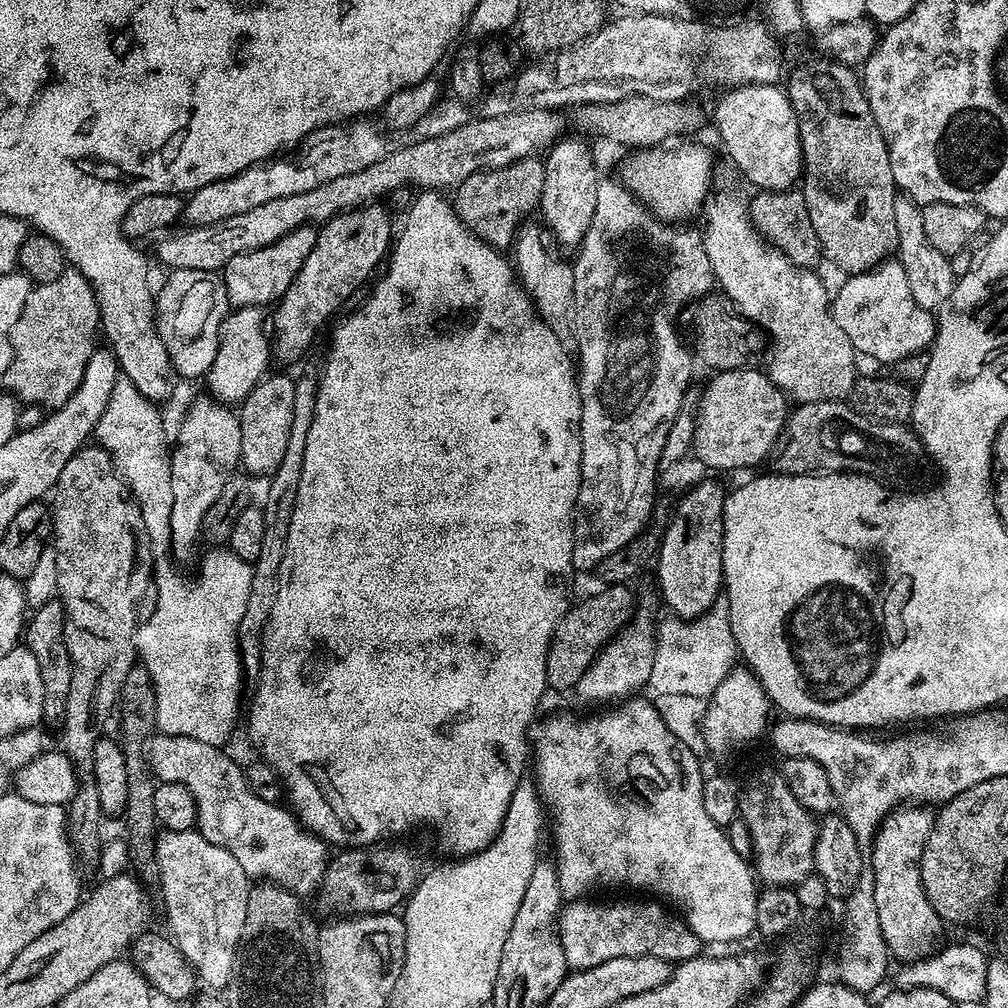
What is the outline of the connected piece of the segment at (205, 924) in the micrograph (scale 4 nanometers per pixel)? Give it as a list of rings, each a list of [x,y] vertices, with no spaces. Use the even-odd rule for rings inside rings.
[[[193,830],[191,832],[161,831],[159,835],[157,835],[154,843],[156,846],[156,871],[159,874],[159,883],[162,882],[164,886],[164,902],[168,906],[168,924],[172,927],[172,932],[170,931],[171,939],[174,941],[178,951],[184,955],[185,960],[192,965],[197,977],[199,977],[203,983],[205,980],[205,982],[212,987],[209,989],[224,990],[227,988],[228,983],[231,982],[233,968],[236,967],[237,948],[239,946],[242,928],[245,925],[247,900],[250,889],[248,876],[242,870],[242,866],[238,866],[238,858],[234,858],[234,854],[230,854],[230,850],[226,850],[222,846],[210,842],[199,830]]]

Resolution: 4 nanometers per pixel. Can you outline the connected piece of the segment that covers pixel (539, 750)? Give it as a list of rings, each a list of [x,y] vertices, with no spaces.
[[[629,699],[621,703],[621,708],[608,712],[605,716],[592,716],[576,725],[572,720],[552,720],[544,728],[544,737],[534,744],[534,764],[536,760],[536,777],[534,783],[543,807],[552,811],[552,820],[556,823],[556,856],[554,863],[560,879],[560,891],[565,897],[580,898],[591,888],[608,888],[611,884],[625,884],[628,888],[641,888],[641,893],[663,898],[669,905],[677,904],[681,908],[682,919],[688,929],[700,939],[701,945],[732,944],[735,940],[744,940],[755,933],[755,904],[758,895],[758,884],[754,879],[753,869],[745,857],[739,856],[728,840],[728,833],[714,822],[710,822],[710,814],[706,814],[706,806],[702,806],[702,786],[706,779],[700,773],[701,761],[686,747],[682,747],[674,734],[667,728],[655,703],[647,704],[644,700]]]

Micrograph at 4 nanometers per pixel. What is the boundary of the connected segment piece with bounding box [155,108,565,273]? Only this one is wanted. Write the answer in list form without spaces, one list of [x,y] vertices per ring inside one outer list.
[[[530,108],[505,116],[469,119],[467,124],[458,126],[458,130],[450,130],[450,134],[429,140],[417,139],[416,144],[408,144],[397,152],[396,149],[389,151],[372,166],[366,166],[366,170],[334,178],[334,182],[306,190],[306,194],[274,198],[274,202],[254,206],[254,210],[246,210],[246,214],[234,214],[234,218],[222,218],[222,222],[214,222],[210,226],[189,227],[184,230],[188,232],[176,232],[173,236],[161,235],[155,241],[156,256],[168,270],[189,268],[219,273],[230,262],[230,258],[238,258],[238,254],[262,250],[262,246],[278,242],[278,238],[290,234],[290,230],[300,228],[303,224],[323,225],[324,221],[333,220],[341,212],[379,201],[404,185],[421,184],[419,187],[424,190],[448,190],[462,183],[470,174],[482,172],[485,168],[505,168],[523,156],[539,153],[539,148],[547,149],[561,139],[565,129],[560,115],[559,111],[551,108]]]

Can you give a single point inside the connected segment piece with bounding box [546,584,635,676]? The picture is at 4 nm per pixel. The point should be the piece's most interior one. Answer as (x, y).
(593, 622)

